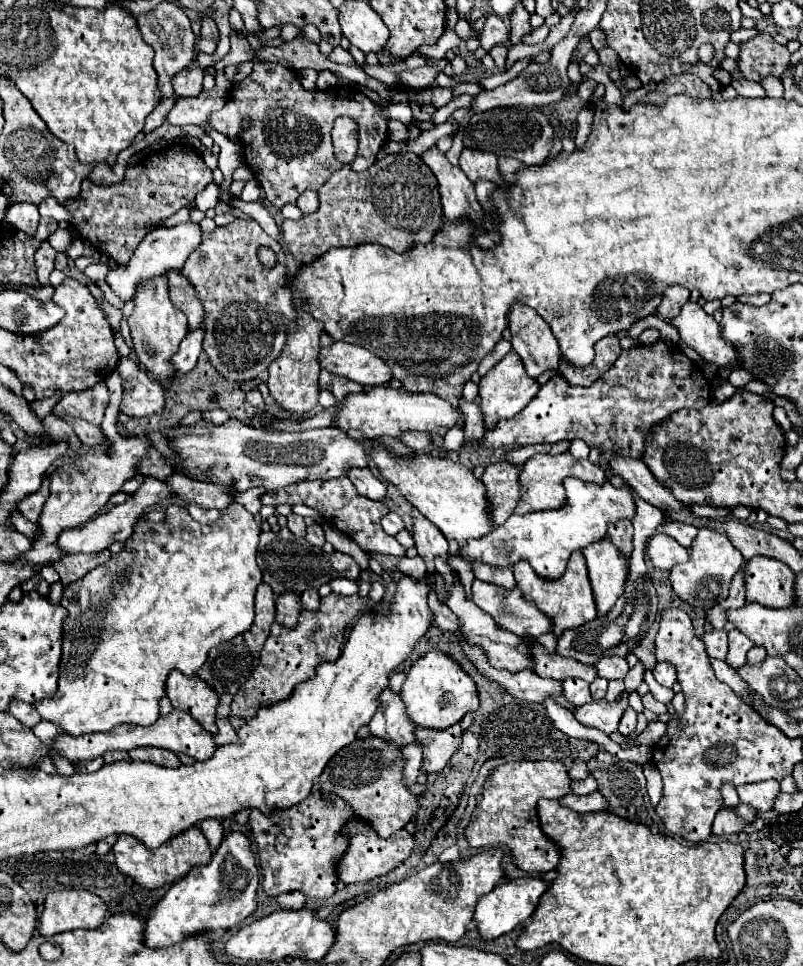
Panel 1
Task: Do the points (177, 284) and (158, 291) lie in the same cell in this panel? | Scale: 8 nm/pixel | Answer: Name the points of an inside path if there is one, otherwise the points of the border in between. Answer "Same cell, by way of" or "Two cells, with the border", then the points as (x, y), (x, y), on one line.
Two cells, with the border (165, 275), (168, 281), (168, 294), (170, 300), (179, 311), (182, 311), (187, 316), (189, 331)

